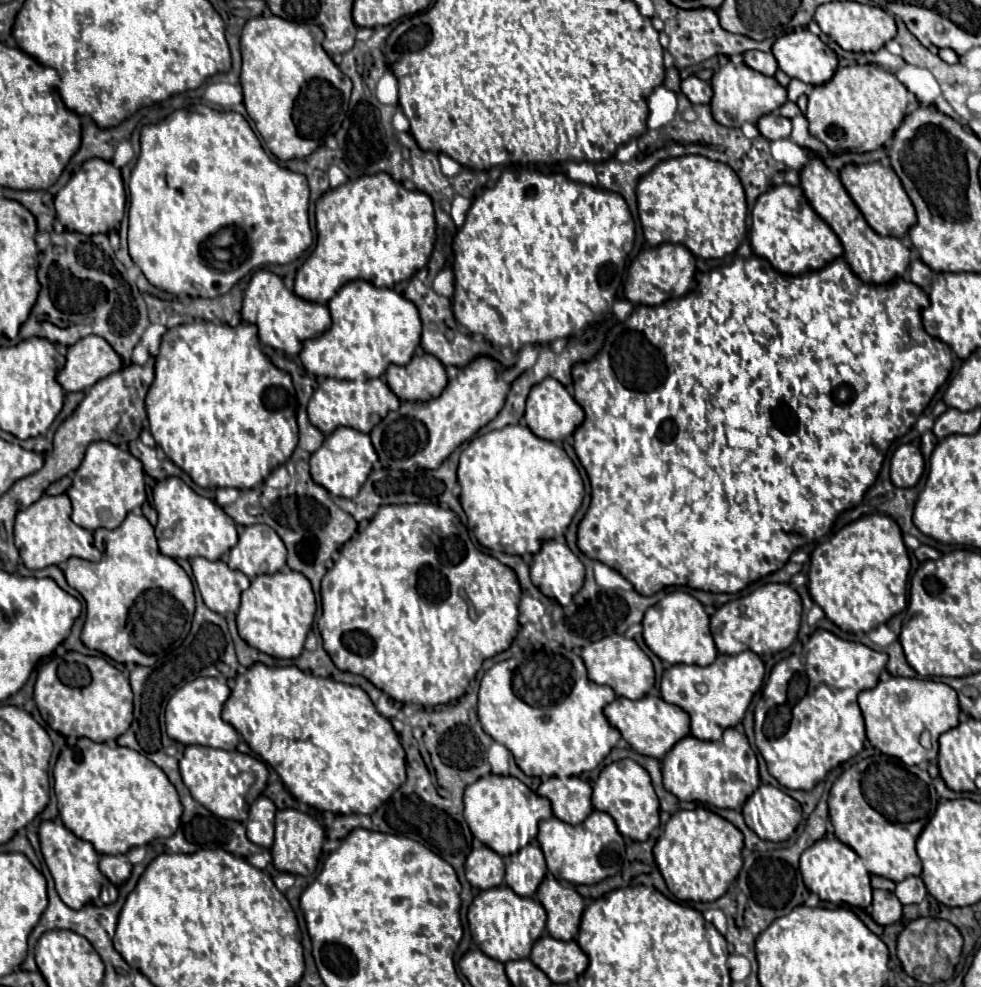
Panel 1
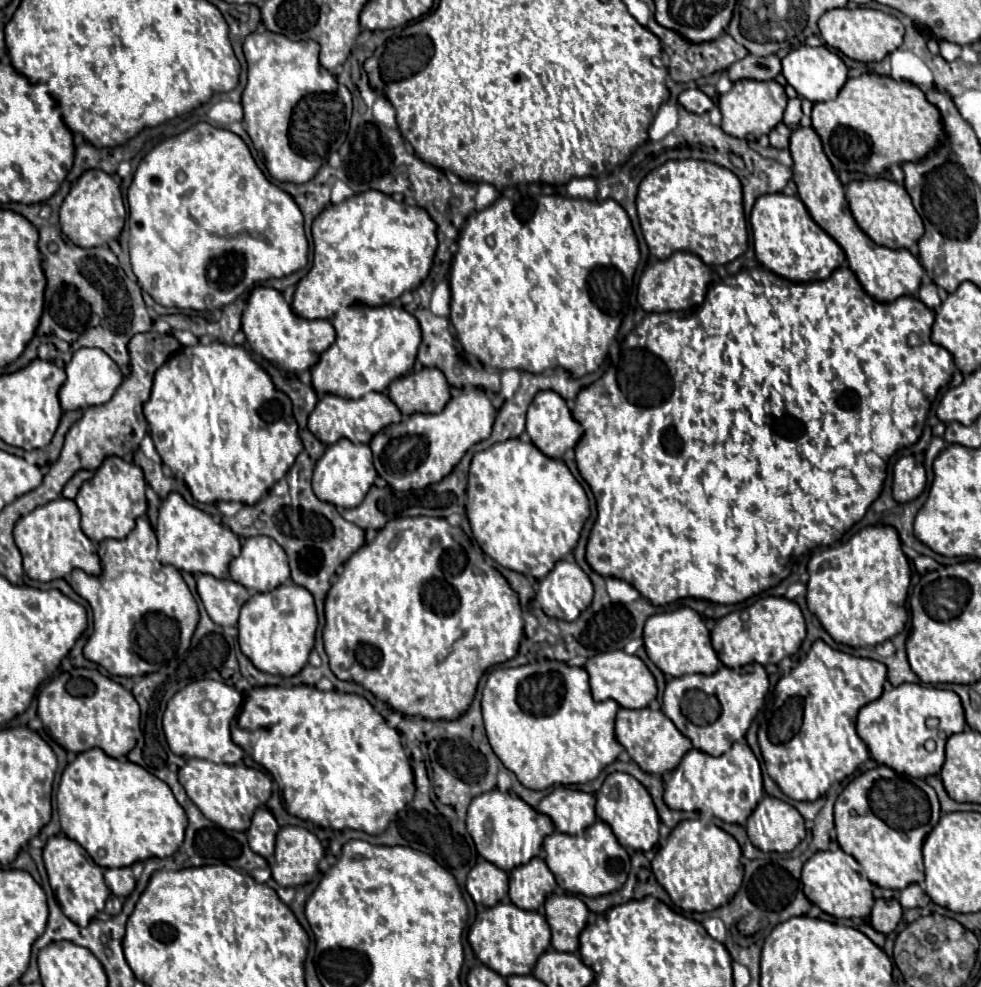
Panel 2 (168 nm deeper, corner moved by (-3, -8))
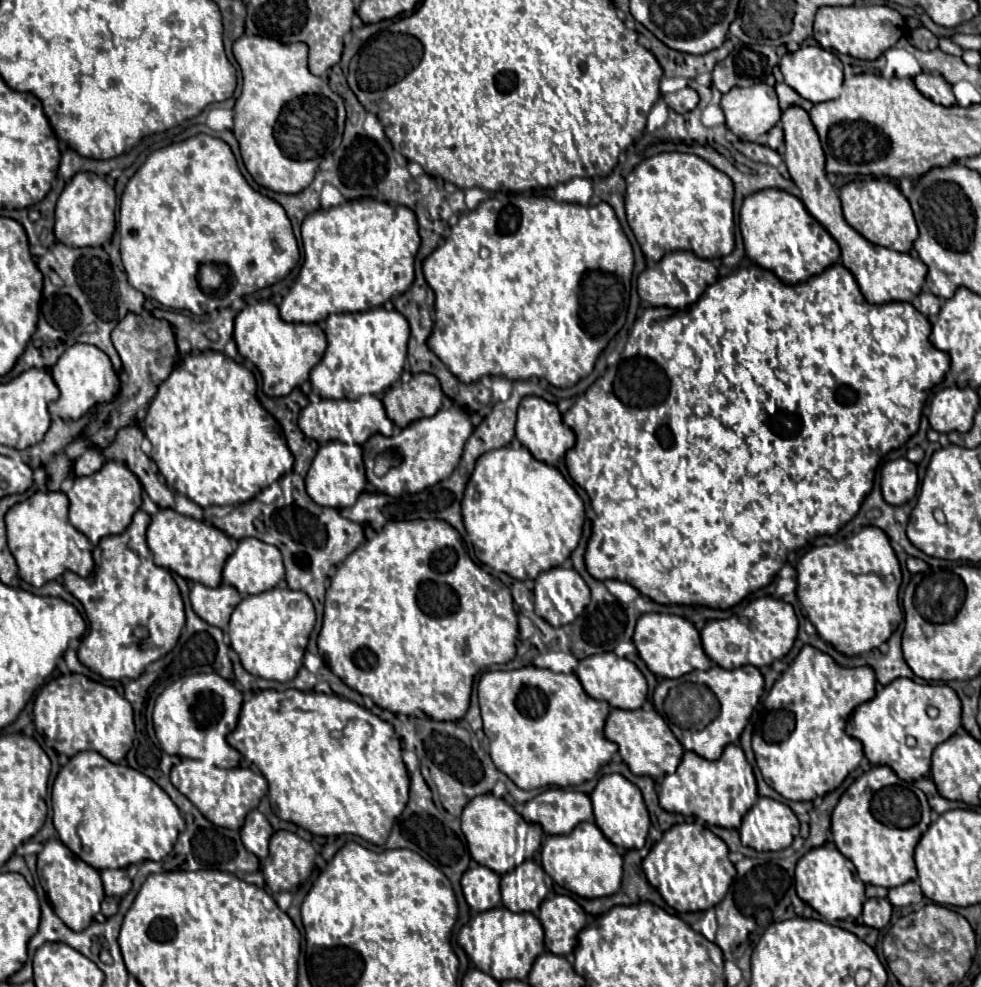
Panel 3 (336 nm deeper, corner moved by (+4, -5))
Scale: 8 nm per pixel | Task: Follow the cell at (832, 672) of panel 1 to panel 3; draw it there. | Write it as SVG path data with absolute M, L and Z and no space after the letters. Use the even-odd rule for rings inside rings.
M804 645L770 689L764 701L768 709L766 727L752 739L764 781L792 801L812 801L834 791L864 757L860 741L846 735L844 729L850 713L874 697L874 687L872 667L840 667L828 653Z

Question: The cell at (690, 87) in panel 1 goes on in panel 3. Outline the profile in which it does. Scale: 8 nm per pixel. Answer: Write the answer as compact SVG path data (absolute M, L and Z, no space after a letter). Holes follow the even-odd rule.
M684 87L676 93L668 93L664 95L664 99L668 101L668 105L676 111L676 113L686 113L686 111L692 111L696 105L698 105L698 93L690 87Z

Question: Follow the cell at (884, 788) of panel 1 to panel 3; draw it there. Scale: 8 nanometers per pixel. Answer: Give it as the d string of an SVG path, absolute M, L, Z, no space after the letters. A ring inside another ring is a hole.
M874 766L842 793L838 805L834 807L834 845L854 863L858 877L864 883L890 889L914 881L918 877L914 847L932 823L932 810L928 805L927 796L912 783L900 781L887 766Z

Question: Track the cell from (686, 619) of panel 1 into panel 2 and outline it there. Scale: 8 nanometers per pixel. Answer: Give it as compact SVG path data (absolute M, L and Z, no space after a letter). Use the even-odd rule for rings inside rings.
M679 608L673 612L655 614L645 622L643 642L649 660L663 672L673 678L685 674L711 674L719 668L719 658L711 646L709 630L705 628L701 616L691 608Z

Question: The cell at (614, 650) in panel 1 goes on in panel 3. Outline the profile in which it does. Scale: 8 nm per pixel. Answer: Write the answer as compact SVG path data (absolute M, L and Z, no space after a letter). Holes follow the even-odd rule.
M598 653L582 659L576 669L576 675L580 677L582 687L590 697L608 701L616 709L638 709L648 697L648 685L640 669L632 661L620 659L614 653Z

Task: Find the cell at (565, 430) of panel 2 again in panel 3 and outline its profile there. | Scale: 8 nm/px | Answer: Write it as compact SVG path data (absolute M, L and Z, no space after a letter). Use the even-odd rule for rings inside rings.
M530 395L524 397L520 407L518 407L518 421L516 421L516 437L520 439L520 443L530 449L530 453L538 459L544 461L548 465L554 465L576 441L574 431L570 427L564 425L562 415L558 411L558 407L554 403L548 403L542 397Z

